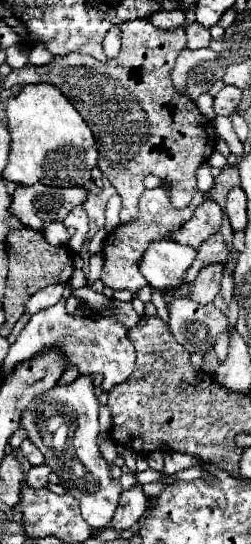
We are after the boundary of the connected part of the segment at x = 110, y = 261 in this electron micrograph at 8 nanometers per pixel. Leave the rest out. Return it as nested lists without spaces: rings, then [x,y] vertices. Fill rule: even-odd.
[[[156,187],[156,189],[150,189],[142,195],[140,199],[140,213],[138,213],[138,219],[134,219],[134,223],[126,223],[126,225],[118,225],[104,241],[104,249],[102,249],[102,255],[104,255],[104,269],[102,269],[102,283],[110,289],[128,289],[128,291],[138,291],[142,289],[144,285],[148,285],[148,281],[142,277],[140,273],[140,261],[144,257],[144,251],[148,249],[148,245],[152,241],[160,241],[160,239],[172,239],[170,235],[174,231],[178,231],[196,211],[196,207],[200,203],[206,201],[206,193],[202,191],[196,191],[192,203],[182,209],[182,211],[174,211],[168,203],[168,191],[166,187]]]

